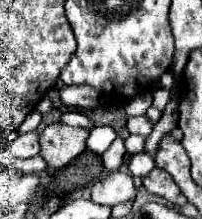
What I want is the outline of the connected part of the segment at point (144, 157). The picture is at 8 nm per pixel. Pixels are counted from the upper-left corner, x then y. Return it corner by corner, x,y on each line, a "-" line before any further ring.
140,152
140,154
132,156
128,168
130,168
130,172
132,172
134,178
144,178
154,168
154,158
150,158
148,154

